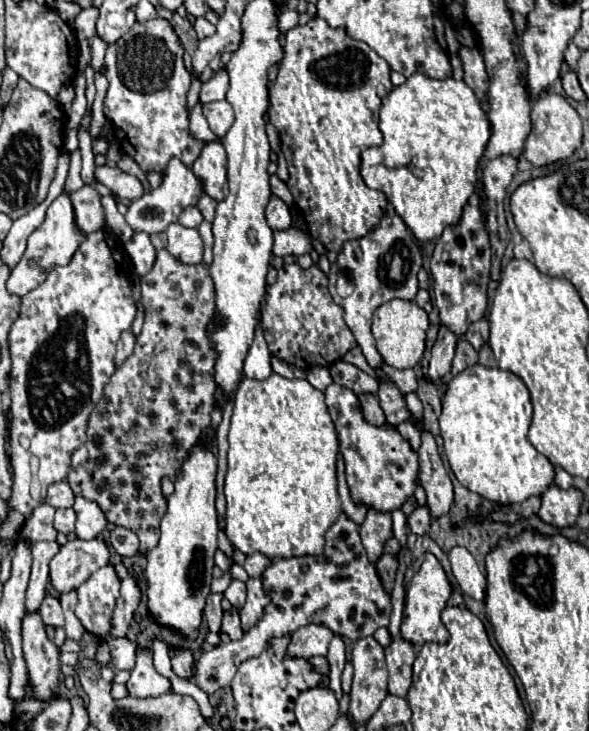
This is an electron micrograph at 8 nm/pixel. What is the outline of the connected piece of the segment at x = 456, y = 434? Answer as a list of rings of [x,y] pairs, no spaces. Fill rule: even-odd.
[[[473,364],[453,376],[441,404],[443,448],[453,474],[467,490],[503,506],[515,506],[533,494],[543,494],[553,484],[553,464],[527,440],[533,406],[519,376]]]

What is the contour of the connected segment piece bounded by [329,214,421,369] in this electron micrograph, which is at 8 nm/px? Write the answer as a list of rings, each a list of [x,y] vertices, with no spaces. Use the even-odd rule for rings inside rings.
[[[383,216],[381,222],[363,238],[349,240],[343,244],[343,250],[337,254],[337,260],[329,270],[329,292],[333,300],[343,308],[345,322],[355,334],[357,344],[361,346],[365,359],[372,368],[380,367],[382,357],[375,348],[375,339],[371,334],[371,324],[375,308],[393,300],[393,298],[415,298],[417,272],[421,268],[421,252],[415,236],[409,232],[405,222],[395,216]],[[349,286],[349,290],[345,288]]]

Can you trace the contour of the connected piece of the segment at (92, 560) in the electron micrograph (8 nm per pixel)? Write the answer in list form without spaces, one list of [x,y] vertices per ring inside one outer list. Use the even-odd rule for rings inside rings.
[[[71,540],[49,562],[51,586],[59,594],[79,588],[95,570],[109,564],[109,550],[103,540]]]

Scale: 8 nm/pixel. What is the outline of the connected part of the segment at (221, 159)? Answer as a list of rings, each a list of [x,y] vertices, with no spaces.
[[[209,142],[191,170],[199,176],[203,192],[215,202],[227,196],[227,154],[221,142]]]

